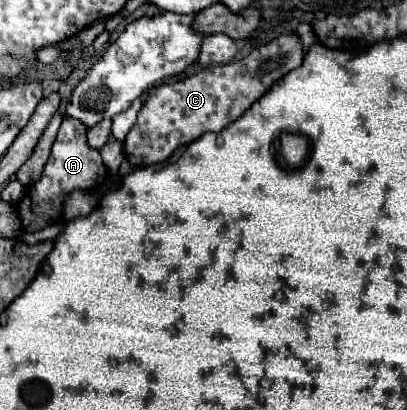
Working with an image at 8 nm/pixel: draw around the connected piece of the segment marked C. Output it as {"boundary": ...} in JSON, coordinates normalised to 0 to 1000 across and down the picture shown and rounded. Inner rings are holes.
{"boundary":[[[690,83],[676,98],[641,107],[631,122],[622,122],[612,137],[602,137],[592,151],[563,151],[548,161],[499,166],[489,180],[474,180],[455,195],[391,210],[386,220],[371,224],[366,244],[356,244],[332,307],[322,312],[322,322],[307,337],[307,376],[317,385],[317,395],[332,405],[371,405],[371,400],[405,395],[435,361],[469,351],[504,322],[548,317],[558,302],[577,298],[577,288],[597,283],[597,273],[622,249],[631,249],[686,190],[695,190],[705,176],[730,166],[744,151],[744,137],[749,137],[749,127],[740,112],[740,93],[730,83]]]}

